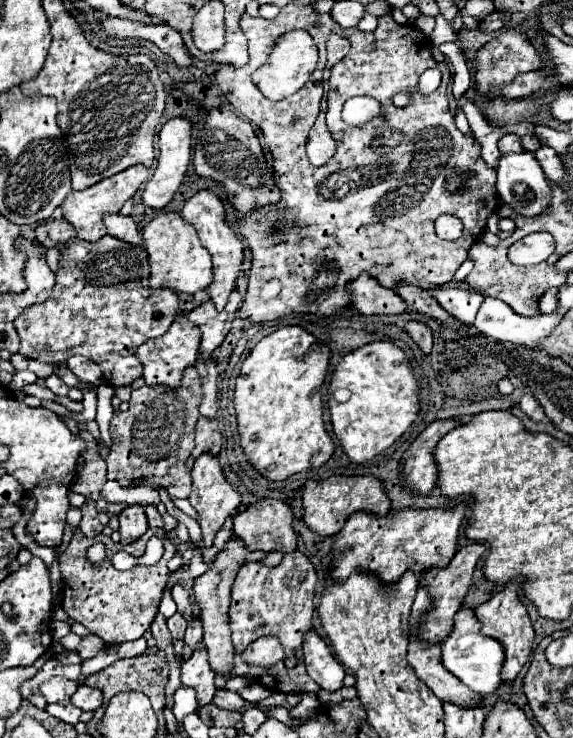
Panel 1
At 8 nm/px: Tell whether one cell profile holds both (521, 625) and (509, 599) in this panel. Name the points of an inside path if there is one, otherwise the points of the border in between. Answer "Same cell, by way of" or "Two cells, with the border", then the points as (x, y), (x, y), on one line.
Same cell, by way of (514, 613)

